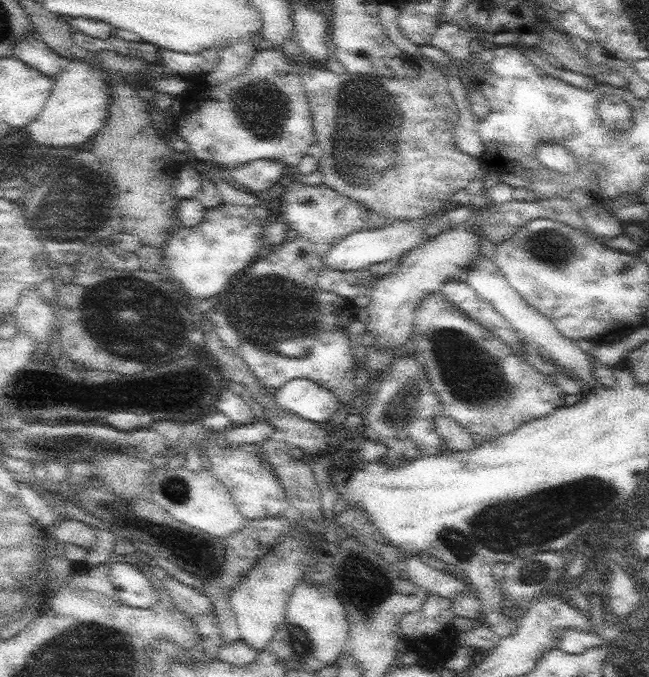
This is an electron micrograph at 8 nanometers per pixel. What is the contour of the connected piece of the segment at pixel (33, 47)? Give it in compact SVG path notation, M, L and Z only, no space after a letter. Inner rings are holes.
M34 31L28 38L22 39L15 47L14 57L20 58L22 62L30 64L32 68L40 70L46 76L55 77L57 74L60 74L62 70L60 54L49 49L44 42L39 42L39 38Z

